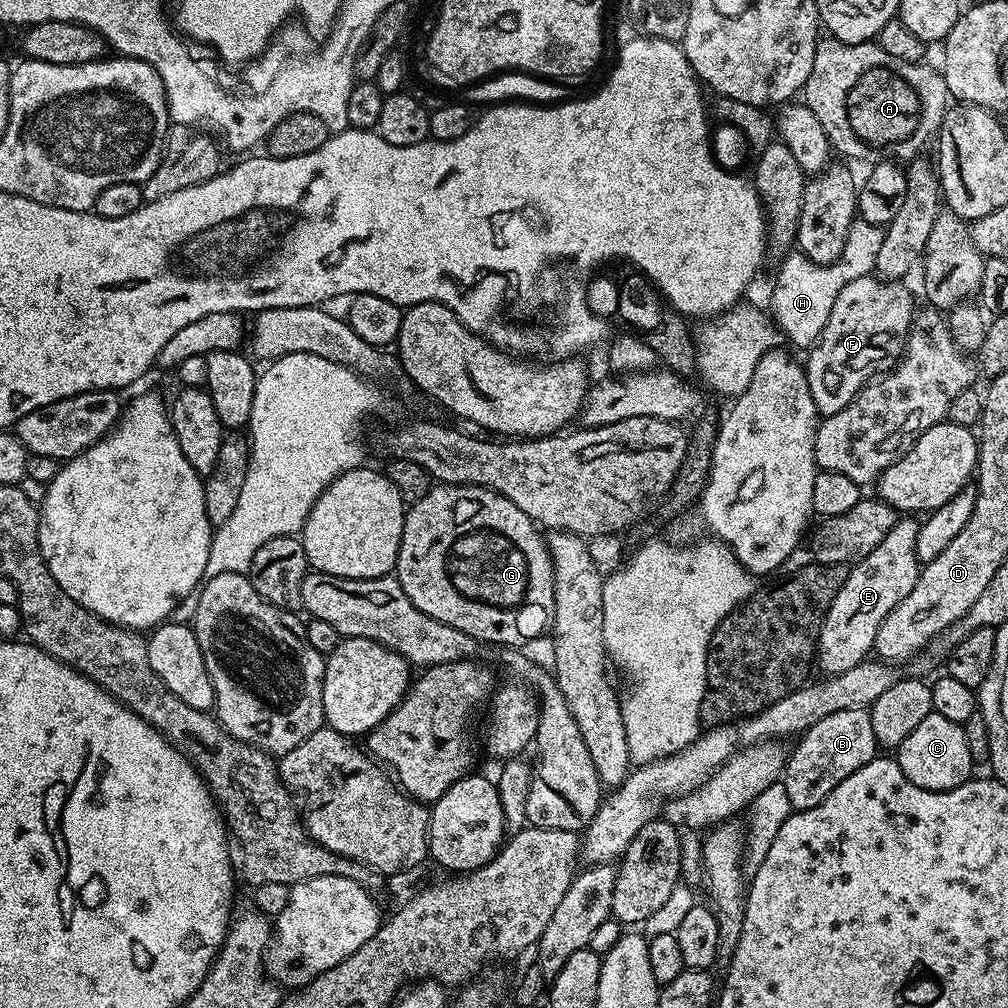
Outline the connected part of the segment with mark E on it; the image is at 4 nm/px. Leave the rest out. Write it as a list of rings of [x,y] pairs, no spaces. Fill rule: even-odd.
[[[901,515],[894,530],[882,538],[877,548],[851,565],[846,582],[838,590],[834,602],[830,602],[830,610],[820,627],[820,639],[816,641],[815,659],[824,674],[837,676],[869,659],[876,646],[878,626],[882,626],[886,614],[914,590],[922,567],[916,553],[920,525],[919,519]]]

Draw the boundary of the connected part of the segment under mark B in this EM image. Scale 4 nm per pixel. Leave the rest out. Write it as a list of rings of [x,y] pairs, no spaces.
[[[867,707],[826,714],[826,718],[814,722],[814,726],[807,728],[796,742],[796,749],[787,753],[782,782],[797,812],[818,806],[838,782],[846,782],[854,770],[866,766],[866,762],[878,756],[871,711]]]

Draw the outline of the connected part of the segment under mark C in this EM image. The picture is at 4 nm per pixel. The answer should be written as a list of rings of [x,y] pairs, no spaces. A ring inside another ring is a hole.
[[[932,711],[906,738],[900,747],[895,749],[896,765],[914,782],[914,786],[922,786],[922,790],[945,792],[962,786],[973,779],[974,765],[970,758],[969,747],[966,744],[966,734],[963,724],[950,722],[950,718],[942,718],[942,714]]]

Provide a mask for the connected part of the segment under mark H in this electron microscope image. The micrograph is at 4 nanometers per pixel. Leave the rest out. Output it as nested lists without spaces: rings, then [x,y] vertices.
[[[856,218],[846,235],[841,256],[832,264],[816,264],[799,250],[789,251],[784,256],[786,258],[776,272],[776,285],[772,288],[770,316],[787,343],[789,340],[790,343],[804,348],[803,350],[811,349],[830,318],[830,310],[834,310],[834,301],[838,299],[842,286],[854,282],[854,278],[875,273],[883,237],[884,228],[881,225]]]

